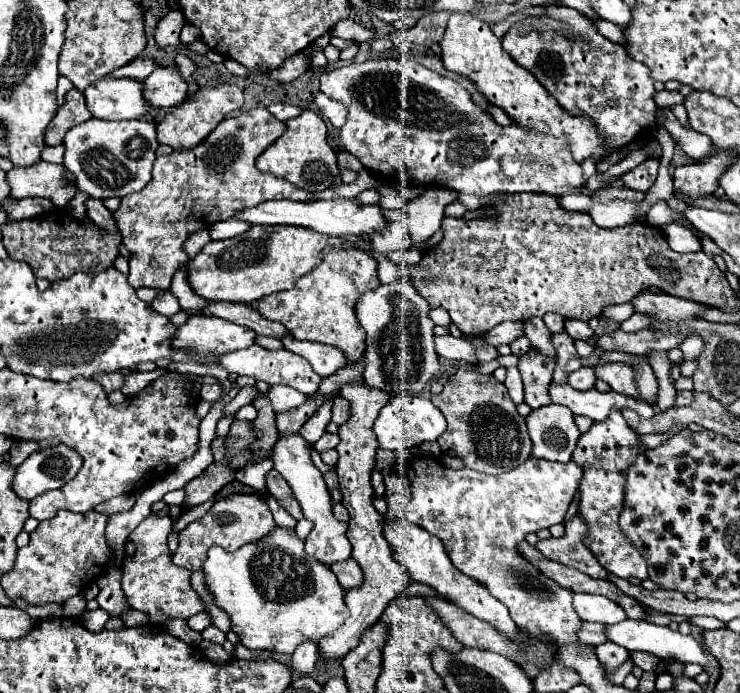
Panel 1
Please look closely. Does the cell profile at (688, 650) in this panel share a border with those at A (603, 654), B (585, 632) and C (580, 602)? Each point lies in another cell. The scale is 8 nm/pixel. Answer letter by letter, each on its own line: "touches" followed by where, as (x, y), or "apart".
A: touches (618, 644)
B: touches (604, 633)
C: touches (616, 622)

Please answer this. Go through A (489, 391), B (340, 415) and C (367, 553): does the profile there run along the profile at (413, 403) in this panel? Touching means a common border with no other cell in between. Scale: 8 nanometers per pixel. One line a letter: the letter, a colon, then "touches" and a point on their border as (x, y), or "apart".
A: touches (441, 414)
B: apart
C: touches (375, 420)

